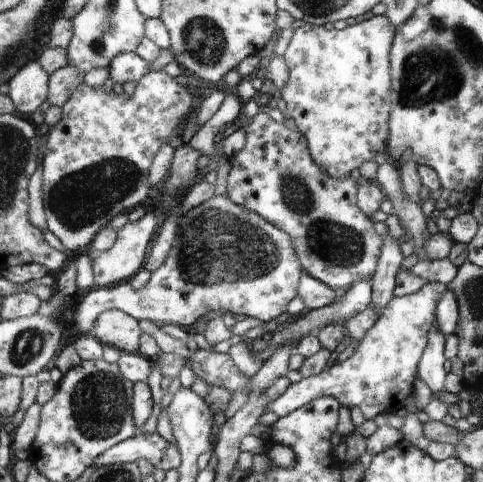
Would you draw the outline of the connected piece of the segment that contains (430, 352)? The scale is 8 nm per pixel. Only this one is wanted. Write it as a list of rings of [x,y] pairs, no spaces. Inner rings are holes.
[[[438,320],[432,322],[428,346],[424,349],[422,360],[419,361],[419,378],[432,394],[440,394],[445,390],[444,379],[447,374],[444,369],[444,332],[440,332],[437,322]]]

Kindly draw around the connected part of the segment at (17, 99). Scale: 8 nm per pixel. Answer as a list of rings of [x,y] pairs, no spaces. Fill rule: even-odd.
[[[38,61],[28,62],[8,83],[9,97],[20,114],[32,114],[50,92],[47,70]]]

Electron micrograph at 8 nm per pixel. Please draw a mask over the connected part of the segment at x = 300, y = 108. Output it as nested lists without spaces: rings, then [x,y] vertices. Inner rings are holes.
[[[374,15],[370,20],[351,21],[344,29],[327,30],[320,26],[302,24],[295,28],[283,58],[288,66],[288,84],[280,90],[286,102],[284,112],[304,138],[308,139],[311,157],[316,164],[332,175],[344,180],[360,166],[370,161],[376,150],[386,150],[386,138],[390,134],[390,109],[392,108],[392,74],[388,64],[396,27],[384,15]]]

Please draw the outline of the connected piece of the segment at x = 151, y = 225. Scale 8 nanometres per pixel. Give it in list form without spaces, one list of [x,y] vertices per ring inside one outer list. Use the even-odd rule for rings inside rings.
[[[148,212],[143,218],[136,222],[128,221],[117,231],[117,238],[114,246],[104,252],[93,252],[90,250],[86,257],[91,261],[94,288],[108,288],[120,282],[129,281],[138,270],[142,269],[148,245],[152,244],[151,239],[158,231],[156,216]]]

